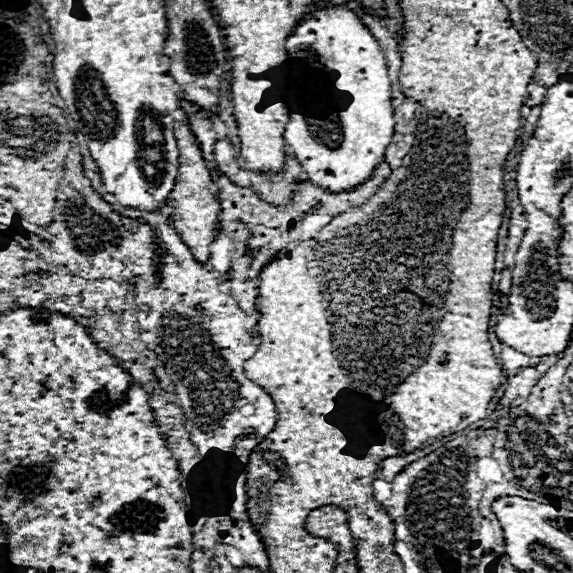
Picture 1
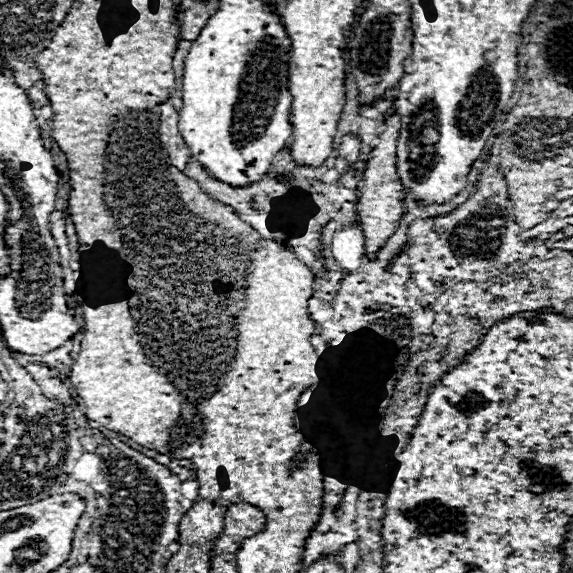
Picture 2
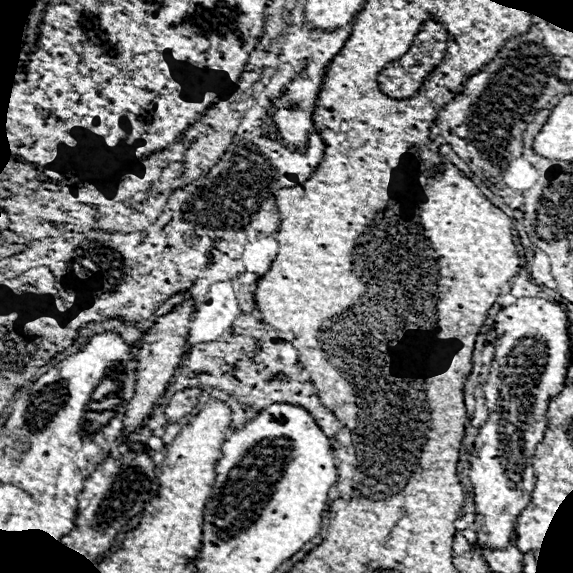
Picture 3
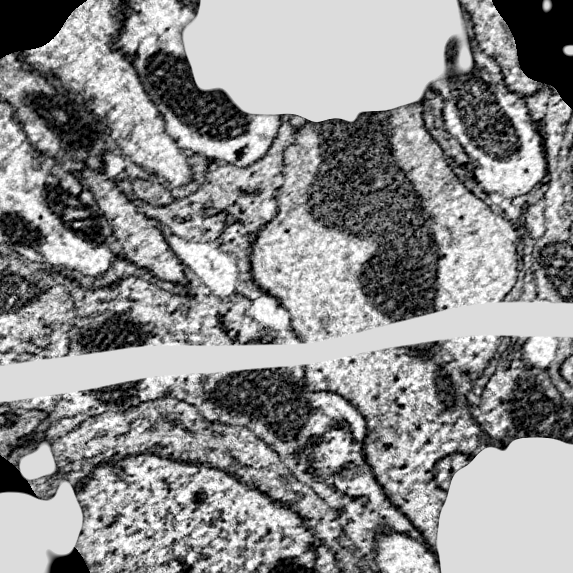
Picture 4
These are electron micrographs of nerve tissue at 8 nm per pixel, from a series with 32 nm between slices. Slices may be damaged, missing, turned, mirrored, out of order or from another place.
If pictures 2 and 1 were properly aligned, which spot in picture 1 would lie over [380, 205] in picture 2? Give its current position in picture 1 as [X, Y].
[192, 205]

